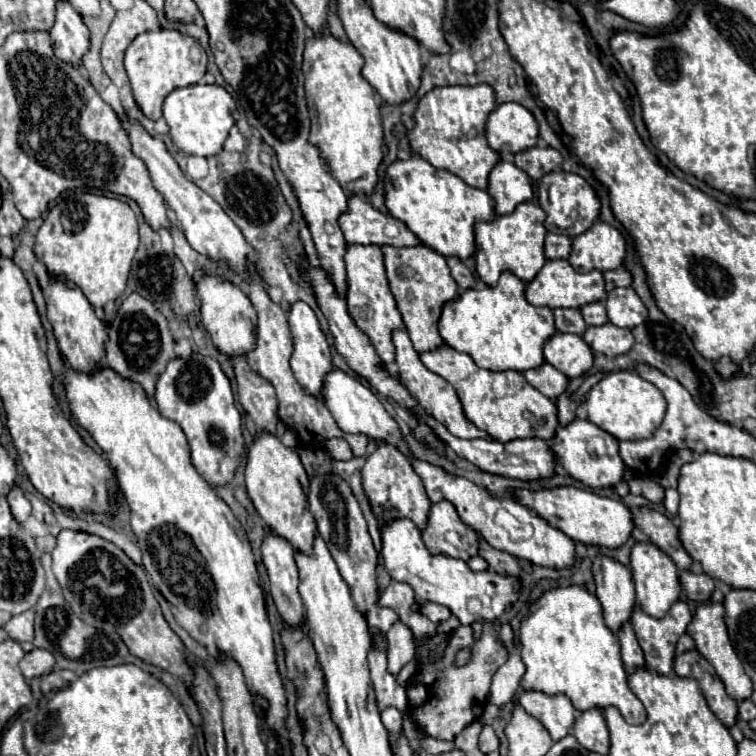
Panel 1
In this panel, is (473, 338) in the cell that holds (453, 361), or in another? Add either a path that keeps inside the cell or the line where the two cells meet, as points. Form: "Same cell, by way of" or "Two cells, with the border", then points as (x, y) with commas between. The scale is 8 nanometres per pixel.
Two cells, with the border (444, 345), (454, 348), (457, 352), (468, 354), (479, 368), (491, 370), (491, 372), (514, 370), (524, 373)

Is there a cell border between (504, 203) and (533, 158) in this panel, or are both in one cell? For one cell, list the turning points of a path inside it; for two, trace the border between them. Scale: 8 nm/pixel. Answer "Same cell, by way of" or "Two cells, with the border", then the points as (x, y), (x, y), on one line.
Two cells, with the border (512, 159), (514, 163), (519, 168), (521, 168), (521, 170), (523, 170), (523, 172), (526, 172), (530, 176), (530, 179), (532, 179), (534, 183)

